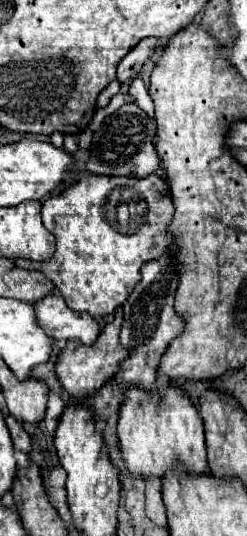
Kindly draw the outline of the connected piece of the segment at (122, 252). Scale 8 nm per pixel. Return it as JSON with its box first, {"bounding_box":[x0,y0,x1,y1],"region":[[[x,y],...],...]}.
{"bounding_box":[16,174,174,318],"region":[[[86,174],[76,184],[68,186],[62,194],[46,198],[42,204],[42,216],[44,216],[42,218],[44,226],[56,238],[54,256],[44,264],[20,264],[22,262],[20,258],[16,260],[16,264],[20,268],[40,270],[46,278],[50,278],[52,284],[64,296],[66,306],[70,310],[88,312],[92,318],[98,318],[98,316],[112,314],[118,306],[126,302],[126,298],[130,296],[130,292],[140,280],[142,264],[162,256],[162,252],[168,246],[166,228],[174,218],[174,204],[166,180],[162,180],[156,174],[150,174],[142,180]]]}

